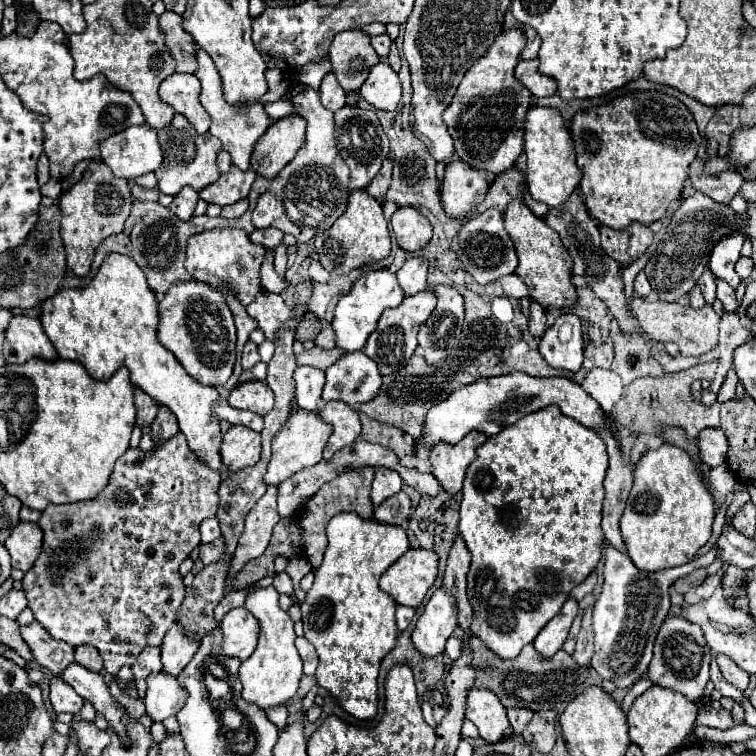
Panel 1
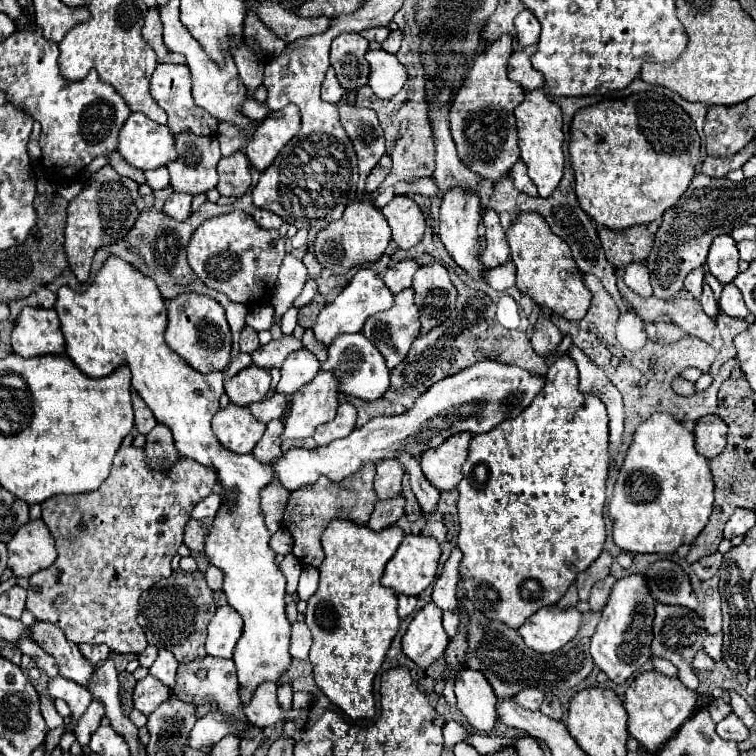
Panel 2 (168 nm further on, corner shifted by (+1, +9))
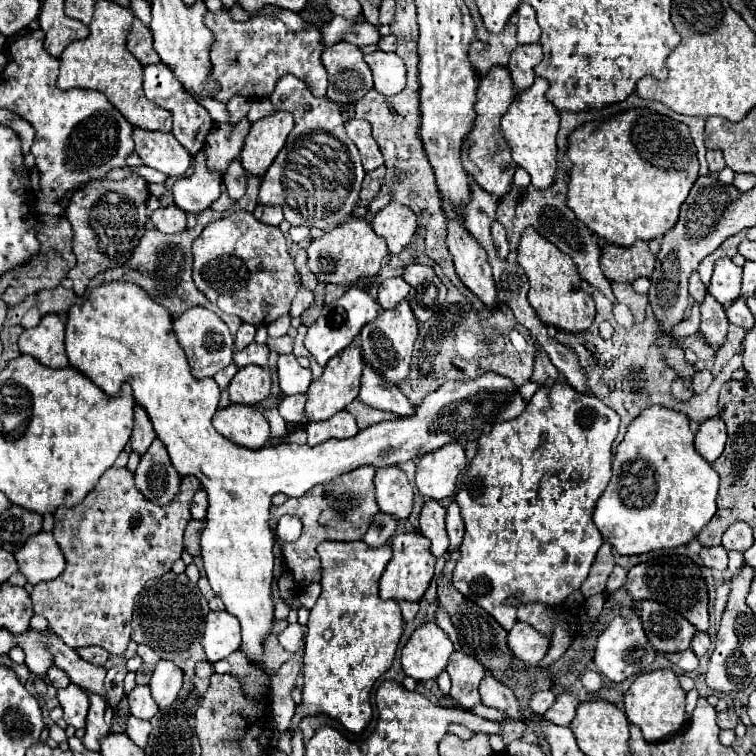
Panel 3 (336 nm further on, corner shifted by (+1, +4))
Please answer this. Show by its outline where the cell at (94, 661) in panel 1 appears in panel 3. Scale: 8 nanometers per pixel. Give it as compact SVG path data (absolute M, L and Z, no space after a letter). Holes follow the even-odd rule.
M85 646L85 648L79 648L77 654L89 662L89 664L95 664L95 666L105 666L105 662L109 660L109 652L99 648L99 646Z

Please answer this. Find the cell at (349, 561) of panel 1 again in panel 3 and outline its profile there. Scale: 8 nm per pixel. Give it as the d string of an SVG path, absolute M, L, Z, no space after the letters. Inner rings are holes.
M363 540L359 542L321 542L317 546L321 556L323 578L321 586L323 592L317 604L311 608L307 636L305 636L305 690L303 702L297 706L295 722L299 722L307 714L327 714L339 720L349 732L359 734L373 717L371 706L371 688L375 680L385 674L395 658L395 650L399 638L403 634L403 618L399 604L395 600L381 600L379 598L379 580L381 574L391 560L391 546L383 544L379 548L367 546Z

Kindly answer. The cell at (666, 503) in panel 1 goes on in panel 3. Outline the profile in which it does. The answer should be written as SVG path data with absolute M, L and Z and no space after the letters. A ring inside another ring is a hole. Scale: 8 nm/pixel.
M651 406L643 410L635 422L631 422L623 442L617 448L613 458L613 476L595 506L593 522L597 524L603 538L609 540L619 554L645 554L653 550L675 548L695 540L701 528L715 516L717 492L719 474L693 448L693 432L687 416L671 408Z

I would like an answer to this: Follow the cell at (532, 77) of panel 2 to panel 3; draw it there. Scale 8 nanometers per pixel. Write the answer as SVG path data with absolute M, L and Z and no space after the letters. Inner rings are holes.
M539 44L517 46L511 52L509 70L511 70L511 78L513 78L517 92L523 92L533 84L533 80L535 80L533 68L541 62L541 58L543 58L543 52L541 52Z

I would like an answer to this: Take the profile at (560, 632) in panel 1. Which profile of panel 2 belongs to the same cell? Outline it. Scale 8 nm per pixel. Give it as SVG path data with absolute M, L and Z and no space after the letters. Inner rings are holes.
M545 607L533 613L517 633L525 645L537 653L553 653L571 641L581 625L581 613L577 609Z

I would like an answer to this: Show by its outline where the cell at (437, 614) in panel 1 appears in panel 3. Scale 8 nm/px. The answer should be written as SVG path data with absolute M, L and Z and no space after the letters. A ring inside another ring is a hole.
M425 622L407 640L401 652L401 664L407 676L425 682L445 670L451 652L453 644L449 636L435 622Z

